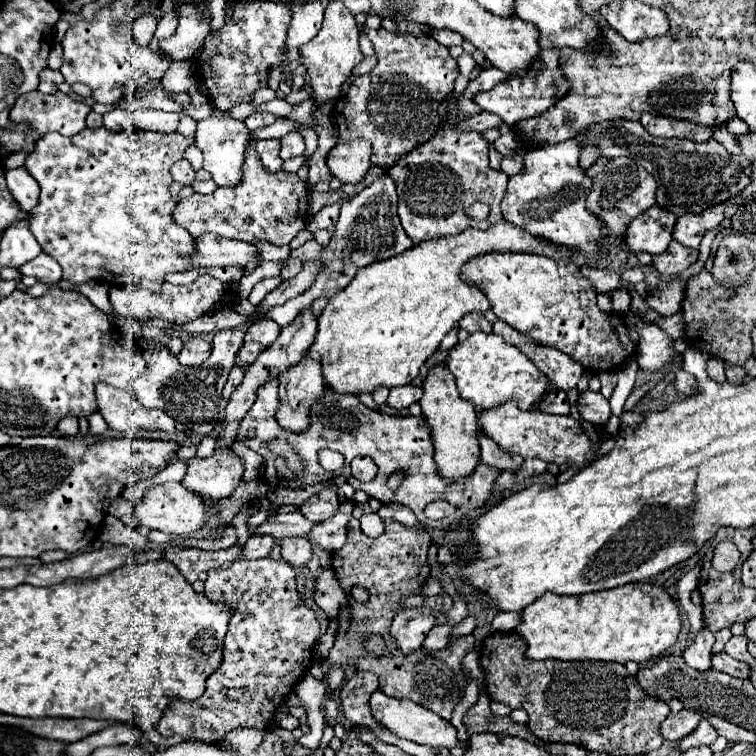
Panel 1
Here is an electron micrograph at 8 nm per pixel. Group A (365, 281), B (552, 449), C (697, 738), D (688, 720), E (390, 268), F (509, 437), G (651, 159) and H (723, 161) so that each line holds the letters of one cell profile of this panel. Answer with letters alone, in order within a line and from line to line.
A E
B F
C
D
G H

